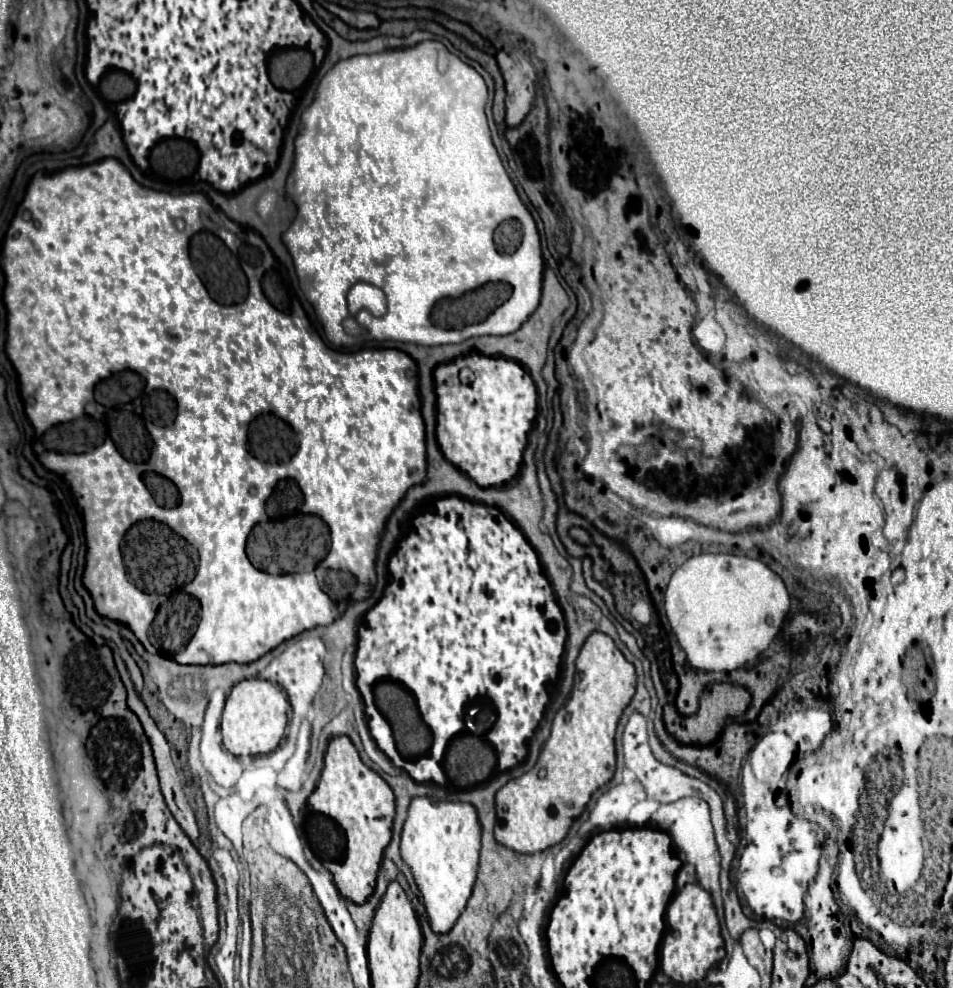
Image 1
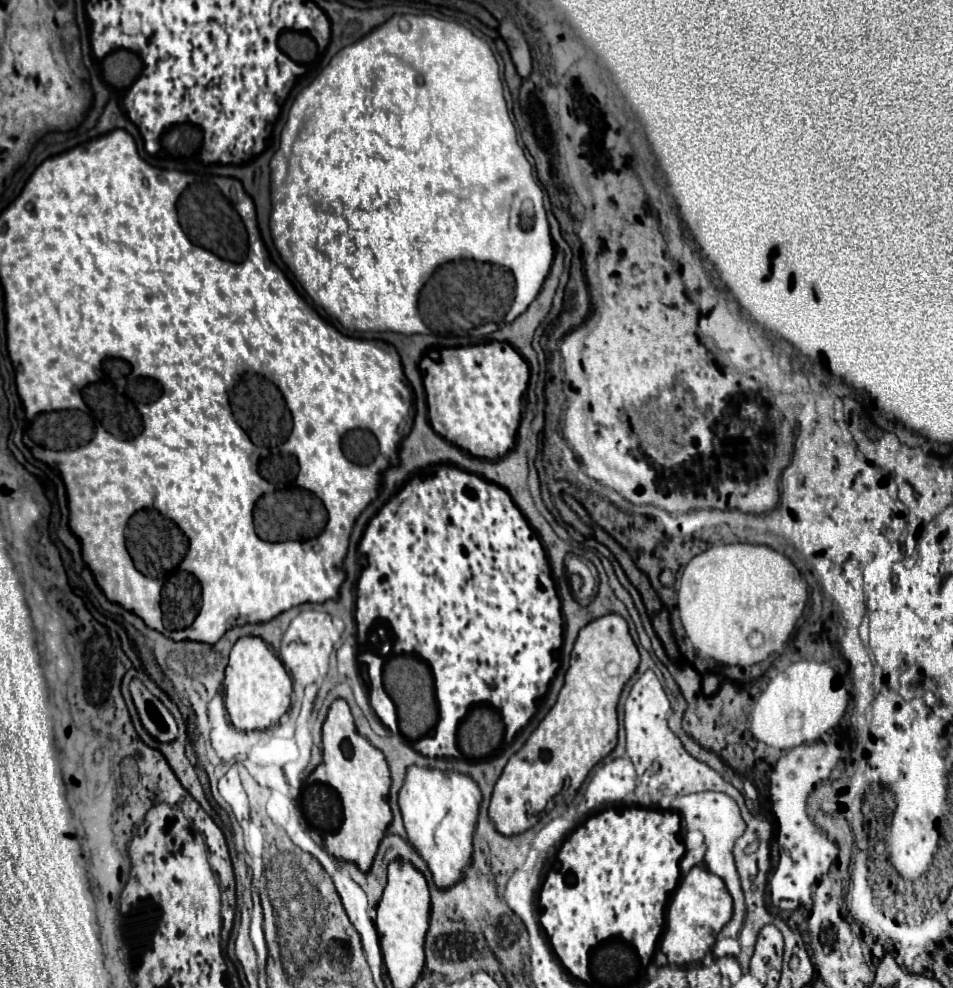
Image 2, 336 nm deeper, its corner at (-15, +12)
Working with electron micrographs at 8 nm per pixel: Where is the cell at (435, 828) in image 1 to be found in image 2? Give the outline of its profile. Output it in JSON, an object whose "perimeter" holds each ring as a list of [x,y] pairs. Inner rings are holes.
{"perimeter":[[[410,766],[406,770],[404,784],[398,792],[404,828],[408,832],[408,842],[428,864],[438,888],[450,888],[456,884],[456,880],[460,880],[464,870],[470,866],[472,836],[476,830],[480,800],[482,794],[478,784],[466,774],[420,766]]]}

